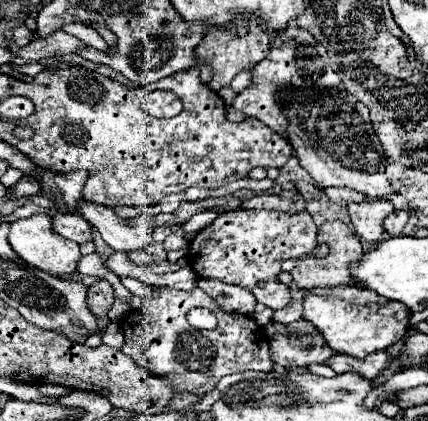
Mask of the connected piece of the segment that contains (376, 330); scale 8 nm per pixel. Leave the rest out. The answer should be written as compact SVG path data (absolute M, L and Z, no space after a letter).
M335 286L313 288L303 296L303 318L313 322L323 332L329 348L339 354L363 358L377 350L387 350L399 342L409 328L411 310L395 300L385 300L377 292L369 292L359 286Z

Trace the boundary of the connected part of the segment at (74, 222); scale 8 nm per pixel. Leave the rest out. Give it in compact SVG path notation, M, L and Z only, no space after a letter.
M55 212L55 216L53 216L53 228L61 236L65 236L65 238L77 242L77 244L93 242L93 232L91 232L89 222L83 220L81 216L77 216L77 214L61 214L61 212Z

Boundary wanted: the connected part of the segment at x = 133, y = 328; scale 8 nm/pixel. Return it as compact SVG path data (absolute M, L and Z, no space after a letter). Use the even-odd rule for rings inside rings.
M159 288L157 294L143 300L143 306L139 310L125 314L119 320L119 326L125 334L121 352L131 356L145 370L171 380L179 392L193 392L197 396L203 396L211 392L227 374L245 370L271 372L273 368L267 336L263 328L257 326L255 318L221 310L217 302L199 288L193 288L191 292ZM197 306L215 312L219 320L219 326L215 330L195 330L193 326L189 326L187 312Z

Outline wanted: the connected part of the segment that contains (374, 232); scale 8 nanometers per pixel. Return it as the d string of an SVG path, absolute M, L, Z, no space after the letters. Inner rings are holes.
M365 200L365 202L351 202L347 204L351 222L355 226L355 234L359 240L377 244L383 240L383 220L393 210L393 204L389 200Z

